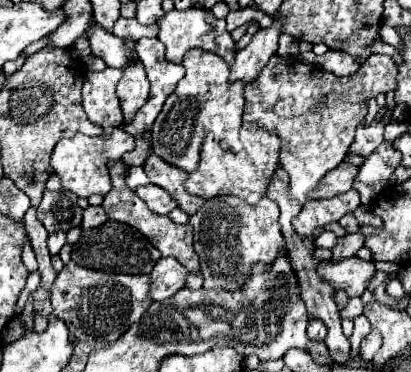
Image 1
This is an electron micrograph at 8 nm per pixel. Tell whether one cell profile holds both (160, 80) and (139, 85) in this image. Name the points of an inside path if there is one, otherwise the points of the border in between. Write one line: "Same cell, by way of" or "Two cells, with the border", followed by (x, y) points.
Two cells, with the border (124, 125), (131, 123), (139, 109), (147, 103), (150, 93), (149, 79), (147, 79), (143, 64), (138, 60)

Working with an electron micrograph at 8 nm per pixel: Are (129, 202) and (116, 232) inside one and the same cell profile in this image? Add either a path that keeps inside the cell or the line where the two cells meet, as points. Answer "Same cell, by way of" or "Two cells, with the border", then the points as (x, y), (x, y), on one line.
Two cells, with the border (108, 220), (118, 221), (119, 223), (134, 227), (153, 244), (153, 247), (156, 247), (161, 252), (162, 256)

